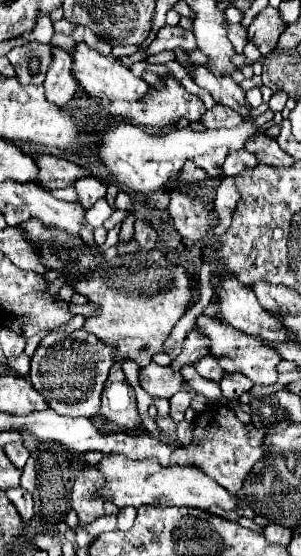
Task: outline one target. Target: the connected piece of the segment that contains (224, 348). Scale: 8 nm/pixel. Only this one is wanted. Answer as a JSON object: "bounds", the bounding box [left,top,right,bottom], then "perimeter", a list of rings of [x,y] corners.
{"bounds":[197,315,283,385],"perimeter":[[[203,315],[197,317],[197,325],[211,339],[209,351],[211,351],[211,355],[221,359],[219,363],[221,363],[221,367],[225,371],[229,371],[229,373],[243,373],[253,383],[261,383],[261,385],[275,385],[277,383],[277,377],[279,377],[277,365],[283,359],[263,339],[257,339],[253,335],[241,335],[241,331],[233,331],[233,327],[225,327],[225,323],[209,319],[209,317],[203,317]]]}

